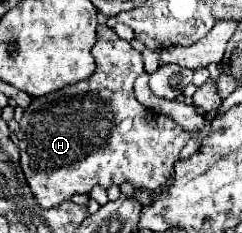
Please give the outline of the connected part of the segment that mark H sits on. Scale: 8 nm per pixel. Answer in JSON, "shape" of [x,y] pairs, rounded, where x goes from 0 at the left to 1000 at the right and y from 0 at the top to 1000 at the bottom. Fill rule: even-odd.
{"shape":[[[442,103],[434,112],[409,112],[401,120],[401,180],[384,197],[384,240],[401,258],[401,292],[393,292],[393,318],[368,326],[360,343],[335,343],[318,361],[293,361],[293,369],[269,369],[236,395],[211,395],[211,403],[186,403],[186,412],[153,412],[153,421],[128,421],[128,446],[103,464],[95,481],[95,506],[87,506],[87,558],[70,575],[70,635],[79,635],[79,661],[87,661],[87,721],[103,738],[103,764],[128,798],[128,824],[136,841],[153,850],[153,867],[178,884],[178,893],[219,893],[219,884],[244,884],[260,858],[293,858],[302,833],[368,833],[384,798],[426,798],[426,807],[450,807],[450,798],[500,798],[508,781],[533,781],[558,815],[607,815],[624,841],[640,824],[682,824],[698,807],[698,781],[715,773],[715,704],[740,687],[740,652],[748,635],[773,618],[781,601],[781,567],[764,567],[715,506],[682,498],[682,489],[640,489],[640,481],[616,481],[591,446],[574,446],[558,429],[558,403],[550,403],[550,352],[574,318],[591,318],[591,249],[583,232],[525,180],[525,172],[500,172],[483,155],[483,137],[467,120],[450,120]]]}

